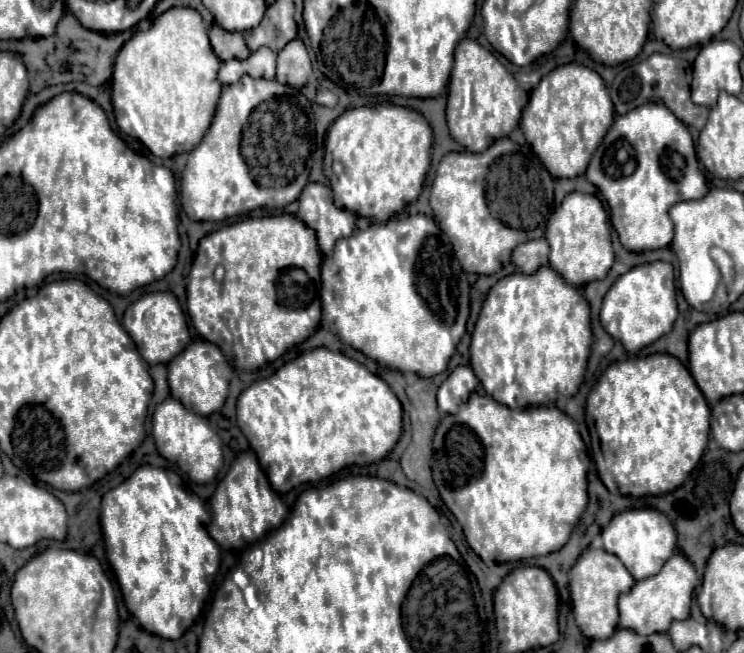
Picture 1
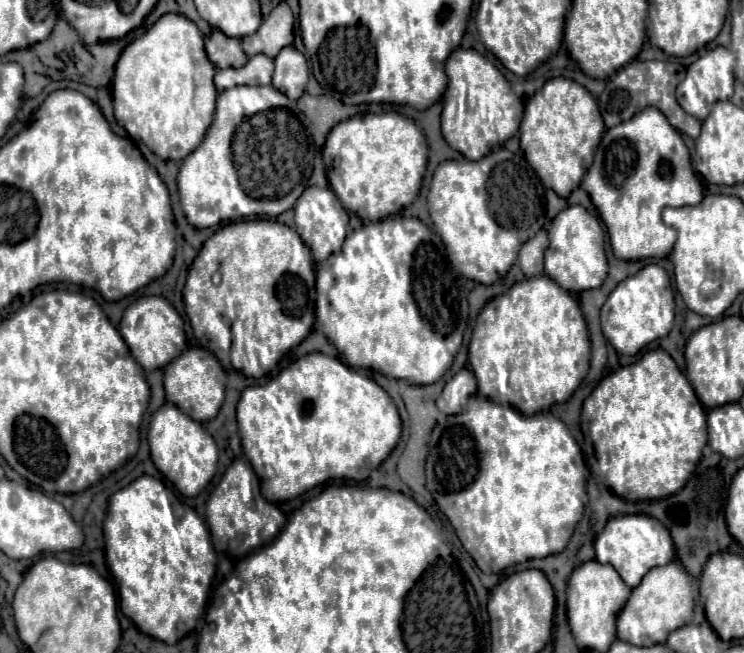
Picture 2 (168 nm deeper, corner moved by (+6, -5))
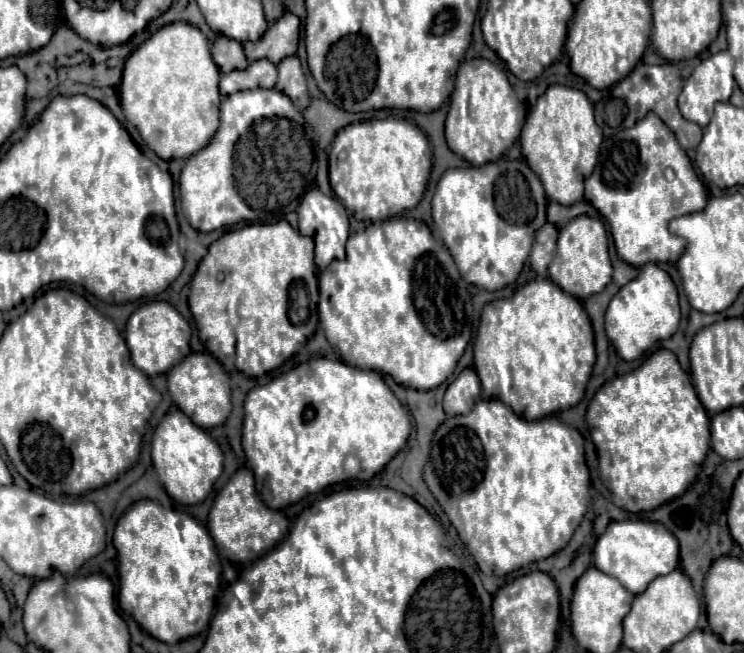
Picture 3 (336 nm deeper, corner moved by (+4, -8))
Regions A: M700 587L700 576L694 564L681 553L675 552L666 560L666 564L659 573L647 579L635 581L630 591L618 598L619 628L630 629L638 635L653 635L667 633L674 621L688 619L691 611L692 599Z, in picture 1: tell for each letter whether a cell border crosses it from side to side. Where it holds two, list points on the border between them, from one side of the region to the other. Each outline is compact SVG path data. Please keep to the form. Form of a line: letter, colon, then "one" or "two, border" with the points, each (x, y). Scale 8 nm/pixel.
A: one

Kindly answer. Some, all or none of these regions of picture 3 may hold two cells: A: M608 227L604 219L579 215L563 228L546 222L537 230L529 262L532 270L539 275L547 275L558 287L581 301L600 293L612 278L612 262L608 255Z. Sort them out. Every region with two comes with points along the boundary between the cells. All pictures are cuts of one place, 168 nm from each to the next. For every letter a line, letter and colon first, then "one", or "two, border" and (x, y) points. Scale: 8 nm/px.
A: two, border (559, 228), (556, 248), (546, 269), (546, 274)

